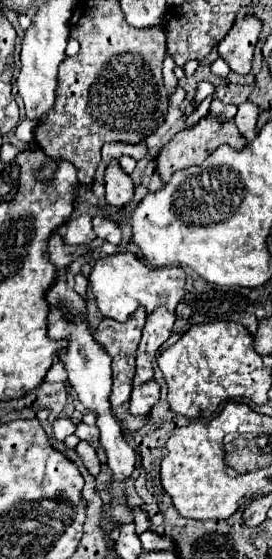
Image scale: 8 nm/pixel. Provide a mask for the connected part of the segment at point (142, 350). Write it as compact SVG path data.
M152 311L146 319L146 325L142 329L142 341L136 353L136 375L132 387L140 387L148 381L152 381L152 361L160 349L160 345L170 337L172 325L176 315L168 311Z

